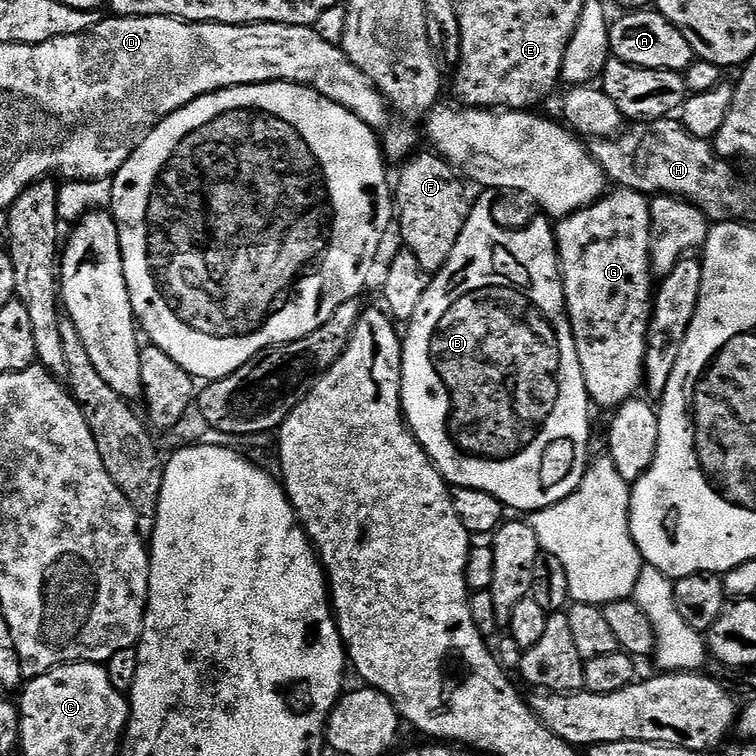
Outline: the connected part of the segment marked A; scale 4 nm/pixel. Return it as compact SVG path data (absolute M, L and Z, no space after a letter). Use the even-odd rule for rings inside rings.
M628 10L608 25L610 53L615 59L630 66L646 70L670 70L685 72L694 59L690 42L682 35L682 30L674 22L666 22L662 14L655 10Z

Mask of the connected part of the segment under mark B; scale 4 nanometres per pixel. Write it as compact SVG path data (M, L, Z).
M487 190L481 191L480 197L475 197L474 203L468 209L468 221L462 230L462 234L458 234L458 246L454 246L454 250L450 254L450 258L446 262L446 266L442 266L442 270L435 273L428 281L428 289L426 294L422 294L422 302L418 302L418 310L414 310L414 318L407 321L405 331L402 336L402 394L400 401L404 407L404 422L408 425L409 431L412 432L414 438L422 446L422 450L426 452L432 459L432 465L440 471L442 478L452 488L469 488L470 490L482 490L486 494L490 494L494 498L498 498L498 502L503 504L505 509L514 511L516 514L531 514L554 506L558 502L562 502L562 498L566 498L570 494L574 494L574 490L578 490L578 486L584 480L584 475L588 473L590 463L590 455L588 456L588 442L592 434L592 416L588 413L590 409L590 401L588 391L586 390L586 382L582 378L582 366L578 362L578 350L574 346L574 334L572 327L568 321L568 313L564 307L564 283L560 277L560 259L556 253L556 234L554 231L553 221L549 218L534 218L532 228L528 228L528 232L520 231L520 236L504 236L504 232L500 232L500 228L496 228L496 224L492 224L492 216L488 216L488 204L492 204L492 195Z

